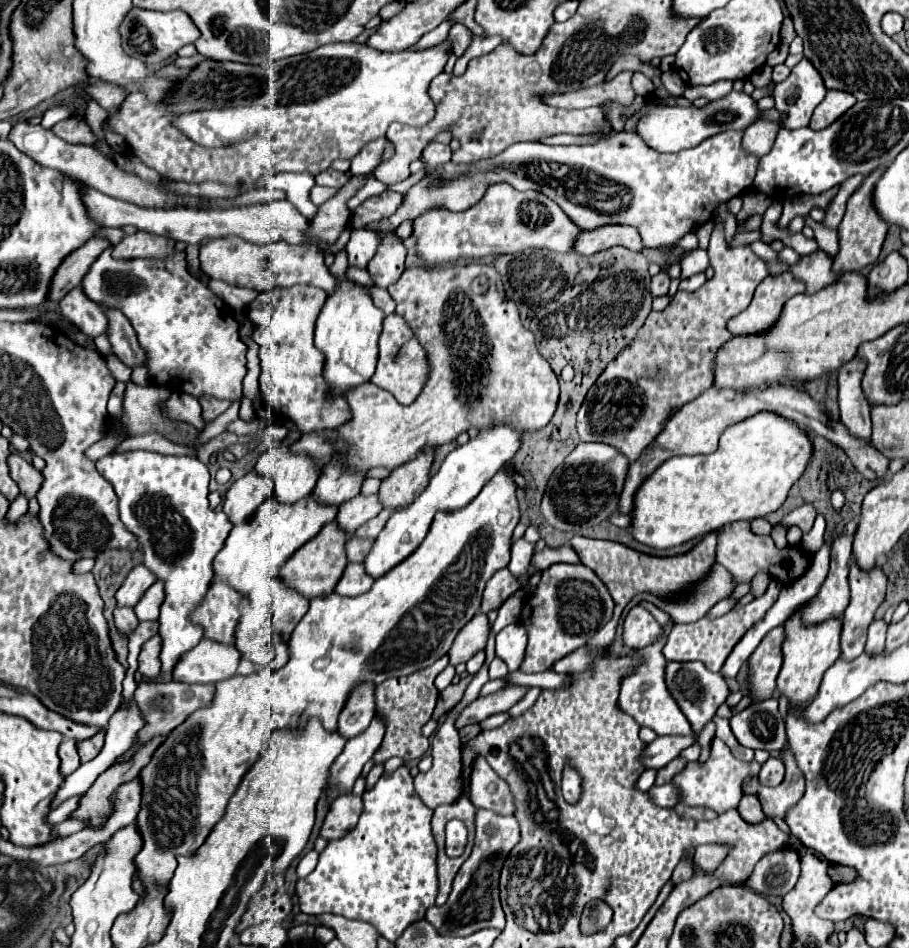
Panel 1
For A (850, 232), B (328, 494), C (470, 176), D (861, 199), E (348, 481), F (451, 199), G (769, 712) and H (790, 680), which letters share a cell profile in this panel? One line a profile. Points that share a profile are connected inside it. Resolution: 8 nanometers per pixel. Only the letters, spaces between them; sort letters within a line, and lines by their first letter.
A D
B E
C F
G
H

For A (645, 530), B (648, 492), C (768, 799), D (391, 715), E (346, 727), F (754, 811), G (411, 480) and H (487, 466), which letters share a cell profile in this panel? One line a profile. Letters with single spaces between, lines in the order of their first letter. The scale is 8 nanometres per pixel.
A B
C
D
E
F
G
H

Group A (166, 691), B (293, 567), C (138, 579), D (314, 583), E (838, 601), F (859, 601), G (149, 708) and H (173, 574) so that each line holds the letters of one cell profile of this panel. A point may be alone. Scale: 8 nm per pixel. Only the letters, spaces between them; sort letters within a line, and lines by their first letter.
A G
B D
C
E
F
H

